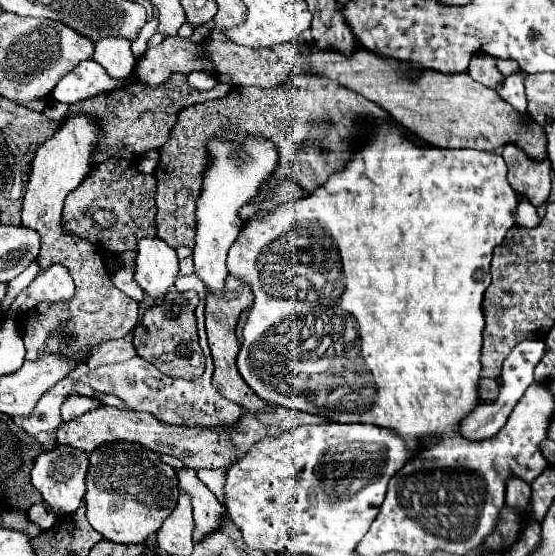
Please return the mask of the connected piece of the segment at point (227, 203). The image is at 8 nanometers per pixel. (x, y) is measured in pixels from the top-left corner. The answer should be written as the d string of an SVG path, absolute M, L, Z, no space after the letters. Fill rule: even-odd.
M248 138L242 144L214 140L208 142L210 150L210 166L206 168L206 178L202 186L202 194L198 198L198 230L196 230L194 251L194 272L206 284L212 294L224 294L224 282L228 276L226 254L228 248L238 238L242 230L242 220L238 218L238 210L250 198L256 196L262 182L272 174L278 162L276 148L264 138Z

